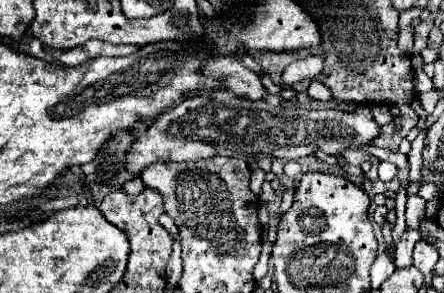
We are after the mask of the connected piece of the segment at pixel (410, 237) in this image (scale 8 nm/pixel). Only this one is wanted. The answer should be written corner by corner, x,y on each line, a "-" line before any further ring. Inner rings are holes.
404,230
404,234
400,236
400,242
396,244
396,268
402,268
402,266
412,266
412,250
414,250
414,244
420,242
422,236
418,230

